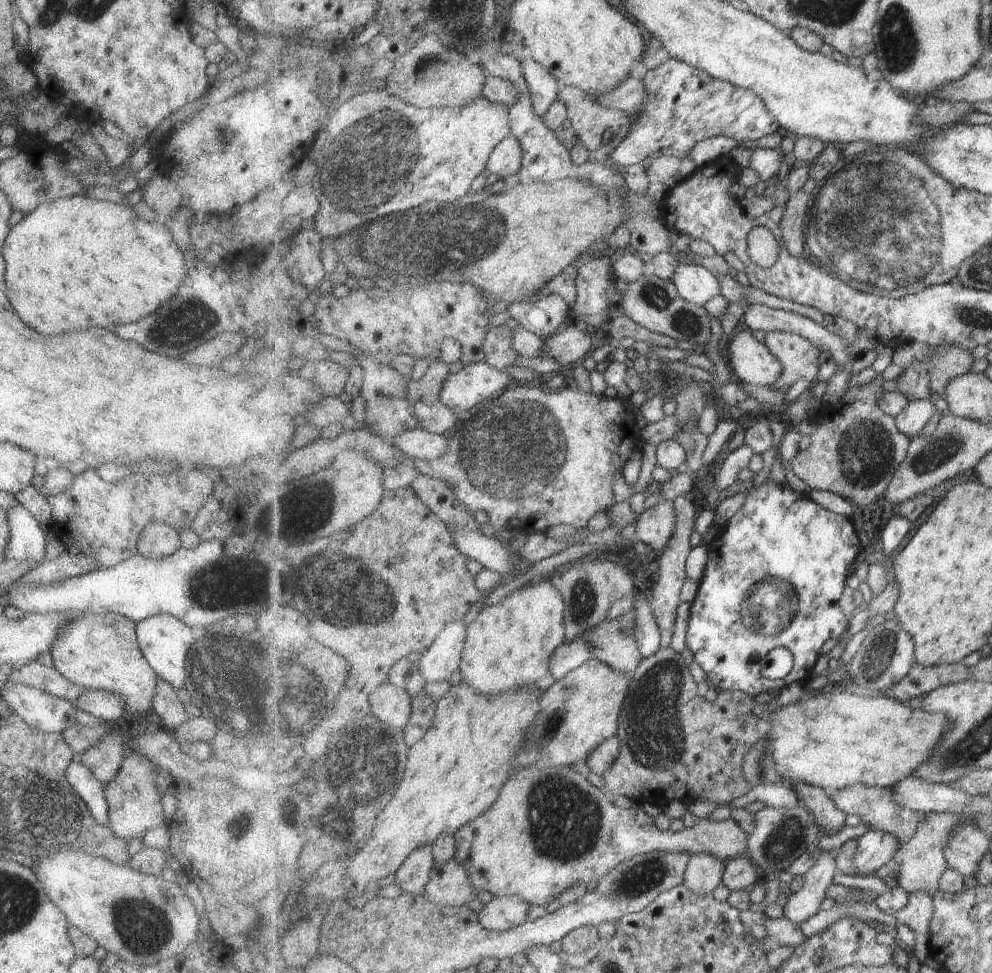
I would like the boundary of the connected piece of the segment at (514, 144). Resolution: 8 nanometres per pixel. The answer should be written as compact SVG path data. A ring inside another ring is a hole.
M512 134L493 151L488 164L488 171L497 174L499 179L505 180L513 174L518 174L521 167L521 143Z

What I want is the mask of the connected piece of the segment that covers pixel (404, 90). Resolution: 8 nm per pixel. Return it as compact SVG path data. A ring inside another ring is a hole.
M427 34L427 38L419 40L419 46L414 46L394 61L394 67L387 77L387 88L392 95L418 107L462 107L482 96L486 76L486 71L473 66L467 58L461 58L461 54L445 50L436 34Z

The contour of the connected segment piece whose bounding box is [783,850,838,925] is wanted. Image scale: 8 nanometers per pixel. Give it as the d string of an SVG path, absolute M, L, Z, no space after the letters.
M836 850L823 851L813 868L804 875L804 884L799 892L788 897L783 907L783 915L798 925L809 917L815 916L825 900L827 890L833 884L837 874L838 862L835 860Z

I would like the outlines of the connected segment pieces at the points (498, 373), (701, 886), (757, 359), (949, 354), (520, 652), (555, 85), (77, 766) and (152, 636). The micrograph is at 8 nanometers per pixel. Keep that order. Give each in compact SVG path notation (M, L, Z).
M487 362L465 365L444 382L440 401L456 411L469 410L479 402L505 392L509 382L511 375Z
M697 853L689 859L684 883L695 893L711 893L724 877L727 862L709 853Z
M741 326L731 338L727 355L730 370L752 385L771 387L783 370L772 350L764 342L759 342L747 327Z
M958 345L932 347L932 356L921 362L928 366L930 372L930 388L941 398L946 398L947 383L956 376L961 376L972 370L975 359L970 351L959 348Z
M544 578L534 579L515 589L496 605L482 606L478 616L469 622L468 637L462 654L460 668L462 682L469 683L478 693L488 697L500 695L511 688L521 688L527 684L535 684L545 688L547 680L549 686L555 684L556 678L549 674L549 658L566 641L564 627L564 596L550 581Z
M523 59L522 69L524 77L528 82L534 111L541 117L552 107L552 104L558 99L561 91L561 84L556 78L535 59Z
M71 761L65 769L67 782L75 789L75 792L86 804L88 811L96 823L108 824L107 803L104 797L102 785L93 773L81 762Z
M157 613L138 620L135 632L140 651L149 666L155 671L156 676L168 682L175 690L183 687L185 698L190 699L189 682L184 681L187 674L184 667L185 656L195 640L195 636L199 636L199 634L178 618L165 613Z

